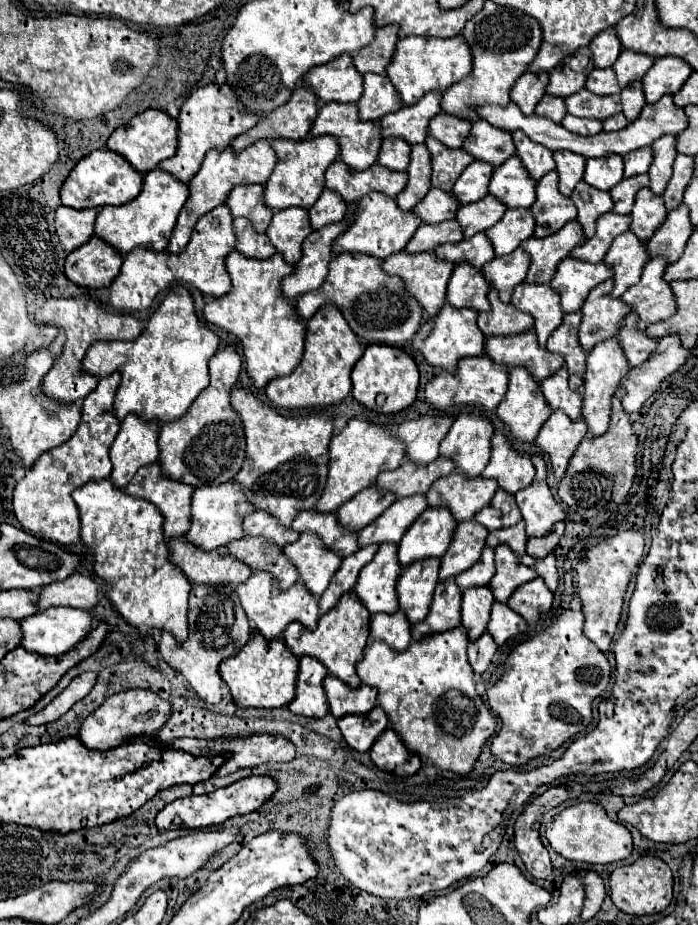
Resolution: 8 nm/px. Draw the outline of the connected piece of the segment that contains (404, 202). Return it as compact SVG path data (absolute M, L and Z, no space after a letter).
M425 143L413 145L411 165L407 173L409 173L409 183L397 195L397 205L403 211L411 211L427 195L431 187L431 153L427 151Z

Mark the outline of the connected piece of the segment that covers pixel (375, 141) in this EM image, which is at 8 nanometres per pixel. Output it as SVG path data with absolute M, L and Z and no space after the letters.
M325 103L313 123L311 135L333 135L339 139L341 161L355 171L369 169L379 155L381 147L381 127L379 121L361 121L357 113L357 103Z

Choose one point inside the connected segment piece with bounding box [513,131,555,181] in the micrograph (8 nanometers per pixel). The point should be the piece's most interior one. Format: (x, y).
(539, 160)

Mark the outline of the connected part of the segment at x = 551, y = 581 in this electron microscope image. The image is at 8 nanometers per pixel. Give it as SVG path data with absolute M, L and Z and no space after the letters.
M549 553L545 559L535 559L531 555L523 555L521 557L523 563L531 569L535 569L539 573L539 577L545 579L545 585L551 589L551 591L557 591L557 585L559 585L559 575L557 575L557 567L555 567L555 555Z

